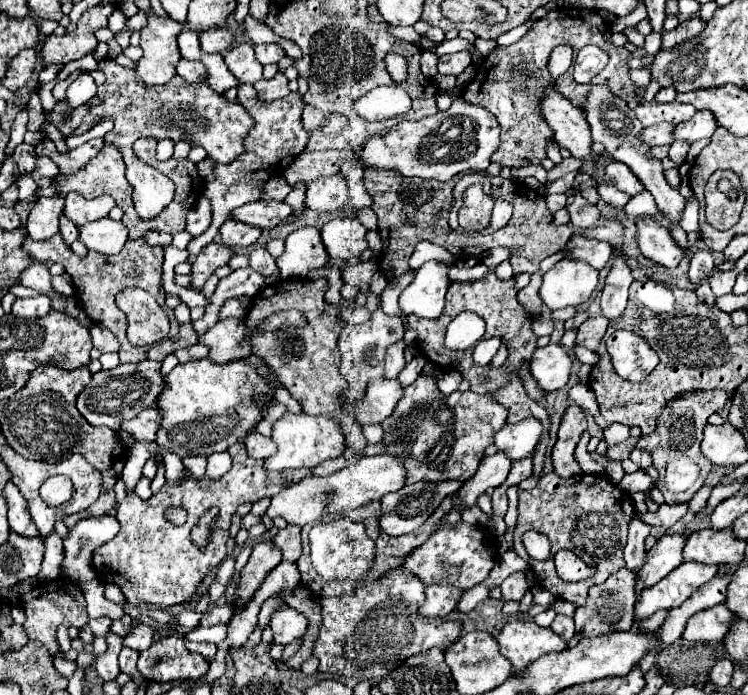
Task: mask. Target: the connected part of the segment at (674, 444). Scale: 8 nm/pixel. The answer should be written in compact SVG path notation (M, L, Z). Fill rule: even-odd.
M724 390L684 392L684 394L676 396L674 400L670 400L670 402L664 406L662 414L660 414L658 420L656 420L654 432L640 436L638 446L640 446L642 450L648 450L648 452L652 454L652 464L654 464L654 468L656 468L658 474L660 474L658 488L660 488L662 494L666 496L666 504L686 504L686 502L690 502L692 496L694 496L694 494L700 490L700 486L704 484L704 480L706 480L706 476L708 476L708 472L710 472L710 468L712 468L712 462L708 462L708 458L704 458L702 452L700 452L702 430L704 430L704 426L708 424L710 414L718 412L720 408L724 408L728 400L730 400L730 394L726 394ZM672 452L682 452L682 454L686 454L688 458L692 458L700 468L704 468L704 480L700 478L700 480L698 480L692 488L688 488L686 492L678 492L678 494L676 494L676 492L670 492L670 490L666 488L666 484L664 484L664 470L666 470L668 460L672 458Z

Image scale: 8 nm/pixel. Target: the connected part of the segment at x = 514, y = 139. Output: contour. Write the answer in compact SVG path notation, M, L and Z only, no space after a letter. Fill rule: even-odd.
M558 6L554 10L548 10L544 18L536 20L516 44L494 48L488 54L488 58L484 58L484 62L478 66L476 78L464 90L464 100L468 104L478 104L488 112L492 112L502 126L500 146L492 154L490 158L492 162L500 166L520 168L536 164L546 158L546 146L554 134L548 128L546 120L542 118L538 106L544 88L548 86L548 82L554 82L546 66L548 66L548 54L558 44L568 44L572 46L574 52L578 52L586 44L600 46L610 56L610 62L602 70L602 80L598 80L598 84L606 84L610 92L614 92L614 96L620 96L626 102L636 98L638 86L630 80L630 68L628 68L628 58L632 54L626 48L616 48L610 42L610 38L612 38L610 22L604 20L600 14L596 14L596 10Z

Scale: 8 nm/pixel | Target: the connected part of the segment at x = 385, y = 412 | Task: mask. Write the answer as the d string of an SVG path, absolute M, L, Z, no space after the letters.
M378 378L378 380L372 380L372 382L368 384L368 394L366 394L364 402L360 402L360 406L352 406L352 404L348 404L348 406L350 406L352 412L360 418L360 424L362 424L362 426L364 426L364 424L376 424L376 422L384 422L388 416L392 416L398 400L400 400L402 396L404 396L404 388L400 386L398 380Z

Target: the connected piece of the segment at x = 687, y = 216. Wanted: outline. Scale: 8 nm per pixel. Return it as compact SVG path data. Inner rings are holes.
M694 196L686 198L686 208L684 208L684 216L680 220L682 228L686 232L692 232L692 230L698 230L700 224L698 224L698 218L696 218L696 206L698 206L698 200Z

